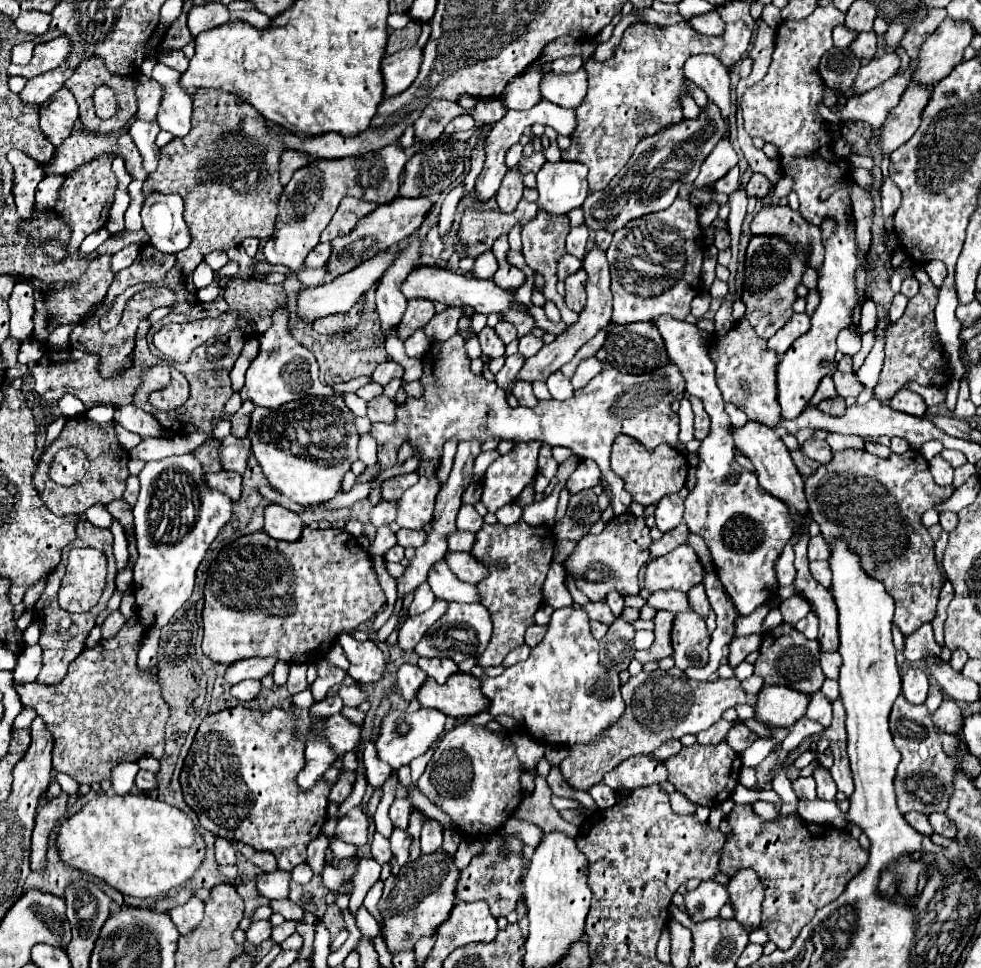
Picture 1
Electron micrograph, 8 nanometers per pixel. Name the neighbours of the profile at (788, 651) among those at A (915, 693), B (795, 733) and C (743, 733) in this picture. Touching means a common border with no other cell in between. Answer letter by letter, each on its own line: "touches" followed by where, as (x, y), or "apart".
A: apart
B: apart
C: apart

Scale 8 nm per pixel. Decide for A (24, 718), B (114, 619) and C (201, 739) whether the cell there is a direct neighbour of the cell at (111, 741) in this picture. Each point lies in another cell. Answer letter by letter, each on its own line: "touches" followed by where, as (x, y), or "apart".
A: touches (32, 708)
B: touches (115, 635)
C: apart

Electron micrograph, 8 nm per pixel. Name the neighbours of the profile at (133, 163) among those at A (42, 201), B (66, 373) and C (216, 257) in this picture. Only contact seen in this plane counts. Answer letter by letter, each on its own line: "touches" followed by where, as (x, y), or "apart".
A: touches (56, 173)
B: apart
C: apart

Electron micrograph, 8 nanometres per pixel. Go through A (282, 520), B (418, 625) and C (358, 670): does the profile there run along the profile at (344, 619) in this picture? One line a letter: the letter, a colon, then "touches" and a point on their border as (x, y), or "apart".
A: touches (284, 540)
B: apart
C: touches (341, 633)

